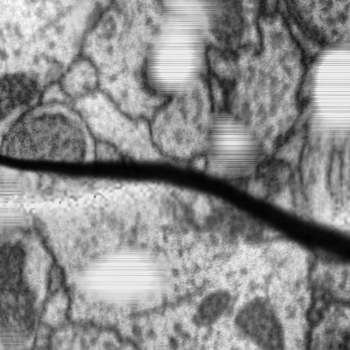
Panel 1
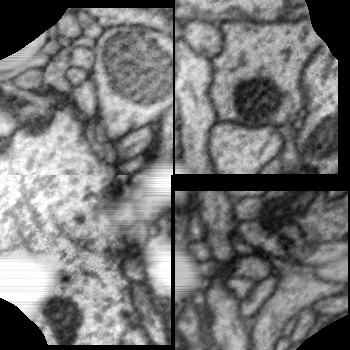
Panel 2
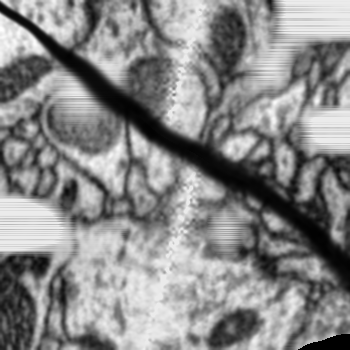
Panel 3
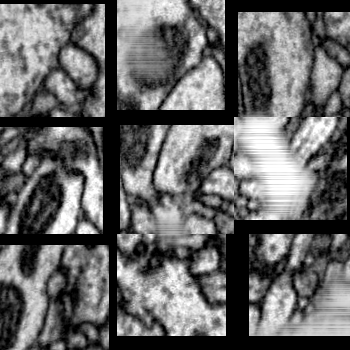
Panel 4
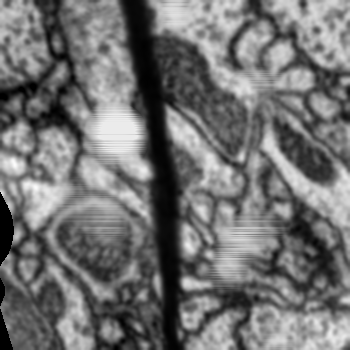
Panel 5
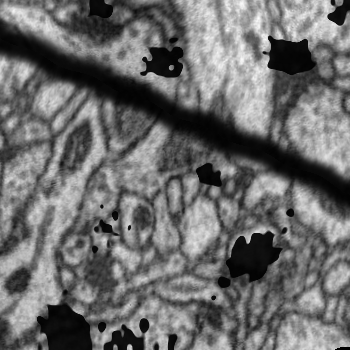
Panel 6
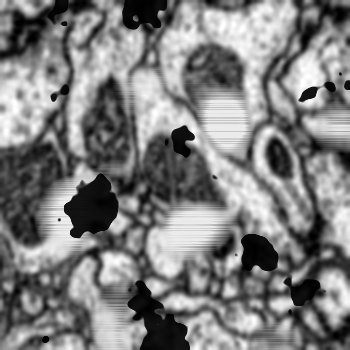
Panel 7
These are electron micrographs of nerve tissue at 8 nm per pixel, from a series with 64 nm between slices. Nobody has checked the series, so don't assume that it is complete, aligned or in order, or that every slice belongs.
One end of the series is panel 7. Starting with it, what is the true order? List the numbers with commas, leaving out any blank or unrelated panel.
7, 6, 5, 4, 3, 2, 1

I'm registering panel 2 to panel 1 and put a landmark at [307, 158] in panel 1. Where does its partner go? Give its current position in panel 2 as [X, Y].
[287, 290]

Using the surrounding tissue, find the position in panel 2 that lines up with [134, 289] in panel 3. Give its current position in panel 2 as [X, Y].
[47, 196]

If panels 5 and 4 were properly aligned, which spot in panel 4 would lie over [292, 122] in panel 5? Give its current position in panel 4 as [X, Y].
[50, 158]

